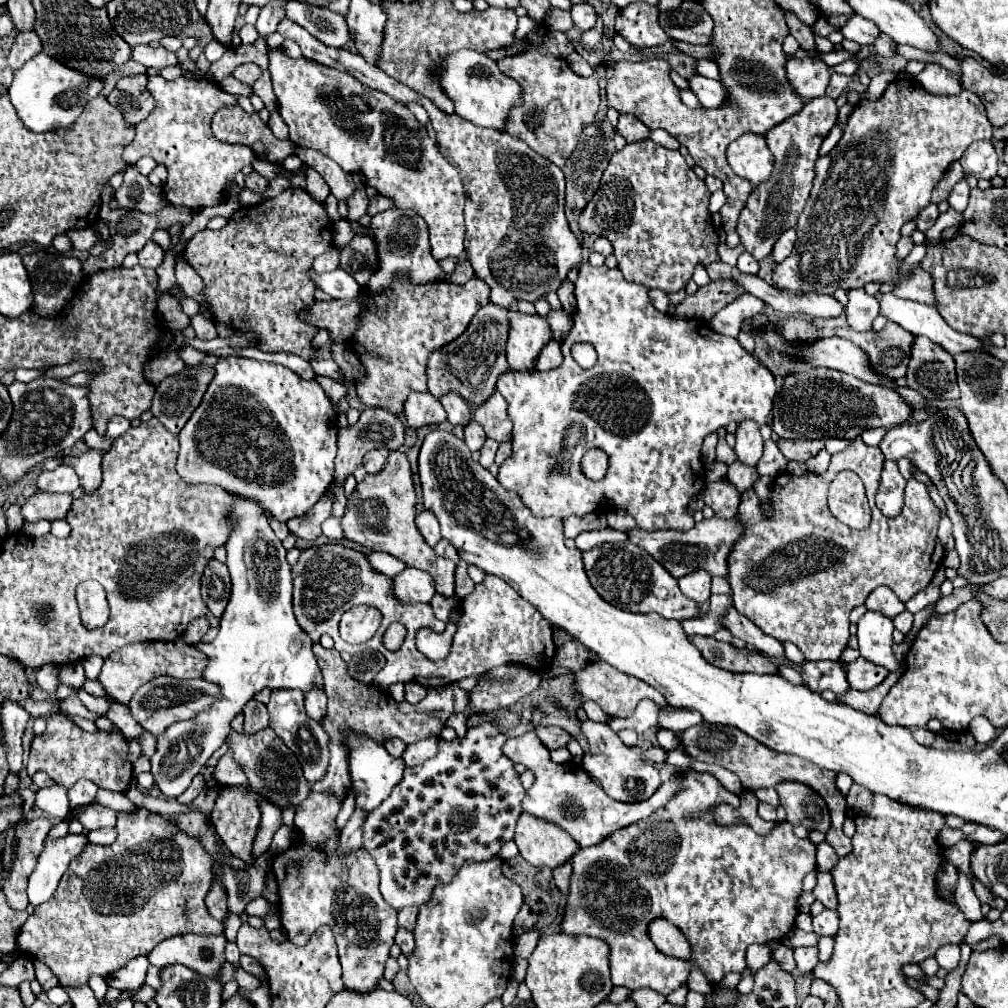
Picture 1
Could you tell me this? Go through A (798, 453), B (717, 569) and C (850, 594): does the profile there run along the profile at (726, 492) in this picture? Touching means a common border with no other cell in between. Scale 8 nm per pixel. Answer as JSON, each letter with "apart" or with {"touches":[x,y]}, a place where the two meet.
{"A":"apart","B":{"touches":[724,518]},"C":{"touches":[738,504]}}

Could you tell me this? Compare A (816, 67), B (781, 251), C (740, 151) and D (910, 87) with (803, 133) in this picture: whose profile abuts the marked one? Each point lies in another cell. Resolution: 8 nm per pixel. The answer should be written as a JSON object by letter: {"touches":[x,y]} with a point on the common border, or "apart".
{"A":{"touches":[815,98]},"B":{"touches":[778,237]},"C":{"touches":[772,160]},"D":{"touches":[809,192]}}

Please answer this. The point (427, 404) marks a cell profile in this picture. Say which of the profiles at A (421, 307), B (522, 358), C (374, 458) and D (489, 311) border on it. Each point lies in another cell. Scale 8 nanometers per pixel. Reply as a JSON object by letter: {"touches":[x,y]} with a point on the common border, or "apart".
{"A":{"touches":[409,394]},"B":"apart","C":"apart","D":{"touches":[432,395]}}

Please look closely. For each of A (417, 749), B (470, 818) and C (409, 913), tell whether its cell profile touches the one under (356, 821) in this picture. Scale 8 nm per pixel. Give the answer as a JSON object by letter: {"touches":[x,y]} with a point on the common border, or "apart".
{"A":"apart","B":{"touches":[362,829]},"C":"apart"}

